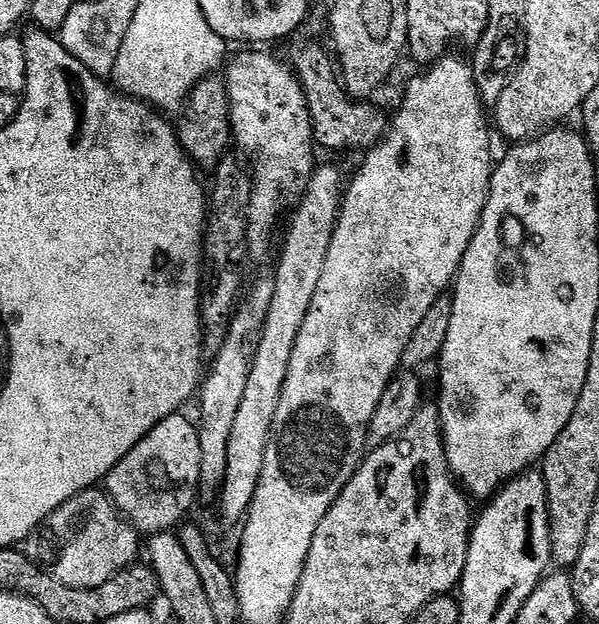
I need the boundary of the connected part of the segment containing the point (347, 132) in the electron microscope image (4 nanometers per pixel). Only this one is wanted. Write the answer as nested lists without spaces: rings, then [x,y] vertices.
[[[308,44],[298,47],[290,59],[297,80],[307,98],[308,113],[311,114],[313,141],[328,150],[367,151],[376,147],[390,126],[389,113],[373,101],[354,101],[343,88],[337,65],[320,46]]]

